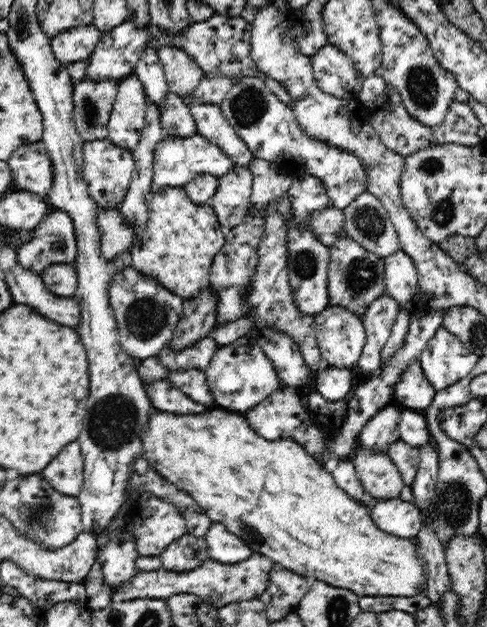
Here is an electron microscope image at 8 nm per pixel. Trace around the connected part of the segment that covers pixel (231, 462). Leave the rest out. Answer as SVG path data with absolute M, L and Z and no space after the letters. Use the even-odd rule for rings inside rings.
M214 407L199 414L171 414L170 412L161 412L160 410L151 409L151 414L147 426L143 428L142 434L142 456L148 460L150 466L156 470L161 477L175 484L175 487L185 491L189 496L195 499L203 511L212 522L219 522L225 525L225 528L243 539L243 542L251 548L253 552L267 556L274 562L276 567L286 568L304 577L313 577L322 580L335 588L345 588L358 596L393 596L393 597L413 597L426 591L427 586L427 569L425 561L418 553L418 539L399 538L389 533L381 531L375 526L374 520L371 519L369 509L351 498L338 484L329 469L321 466L317 462L317 456L311 455L298 442L285 438L285 440L265 440L259 436L250 424L244 413L231 412L222 408Z

